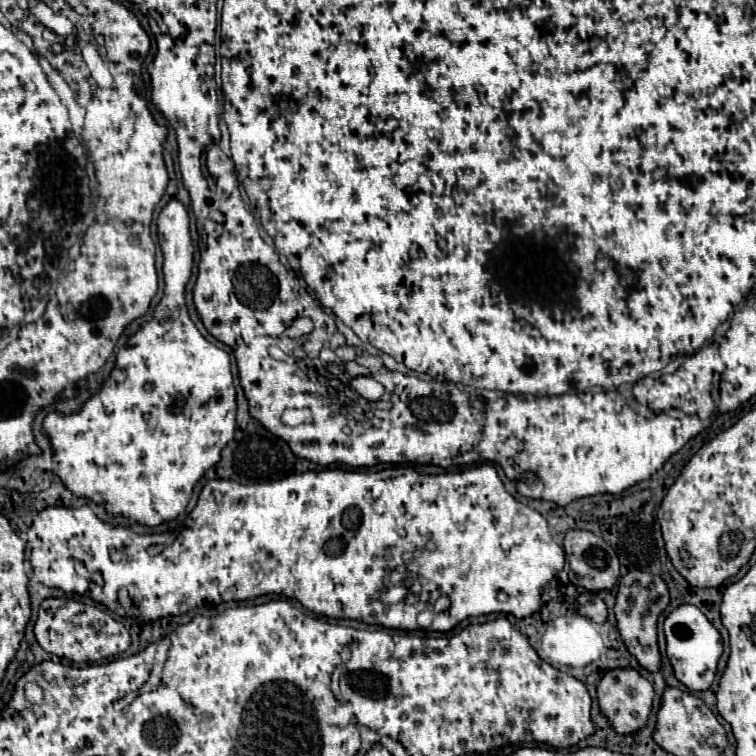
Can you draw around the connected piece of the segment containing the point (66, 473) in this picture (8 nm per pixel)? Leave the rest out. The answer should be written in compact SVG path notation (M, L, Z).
M171 199L163 211L159 213L157 219L157 229L159 229L159 243L161 243L161 251L163 251L163 279L165 279L165 295L159 301L159 305L155 307L153 319L147 321L137 333L133 333L127 341L125 347L119 349L117 353L117 361L115 361L115 369L111 371L109 379L101 385L101 389L89 397L83 403L83 409L79 409L77 413L71 415L61 415L61 413L51 413L43 419L43 433L49 437L51 443L51 451L53 451L53 473L63 481L65 489L73 493L73 497L85 497L91 499L93 503L97 503L99 507L107 507L107 515L123 515L127 519L135 519L139 525L147 525L147 527L155 527L159 523L165 521L173 521L177 519L185 509L187 503L191 499L193 487L195 483L205 475L207 469L211 469L213 465L219 463L221 459L221 451L223 447L235 437L235 413L237 413L237 405L235 405L235 387L233 387L233 375L231 375L231 359L229 353L219 349L217 345L209 343L199 329L195 327L195 323L191 321L187 307L185 307L185 285L191 277L191 267L193 267L193 243L191 243L191 235L189 235L189 213L185 209L185 205L177 199Z

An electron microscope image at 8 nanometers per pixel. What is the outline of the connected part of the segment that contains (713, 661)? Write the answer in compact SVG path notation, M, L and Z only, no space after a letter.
M679 605L671 611L663 623L667 637L667 657L673 665L675 677L691 691L707 691L715 679L719 659L723 655L723 643L719 631L695 605Z

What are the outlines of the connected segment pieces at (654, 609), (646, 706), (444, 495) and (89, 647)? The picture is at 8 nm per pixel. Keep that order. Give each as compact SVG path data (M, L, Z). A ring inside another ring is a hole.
M633 569L621 577L619 593L615 601L617 627L628 652L635 655L637 661L649 671L661 669L661 657L657 649L657 617L663 613L667 605L669 605L669 589L659 575Z
M607 673L597 685L599 709L617 733L635 733L647 725L653 709L653 695L653 685L639 673Z
M489 463L461 473L439 475L423 475L413 467L391 467L373 472L343 469L307 471L289 475L281 481L253 485L215 479L203 487L195 509L185 519L185 527L187 529L177 533L167 549L153 555L149 553L151 545L143 535L103 523L87 505L77 509L47 507L35 517L27 531L27 545L31 547L29 563L43 585L91 597L121 617L127 617L127 611L119 601L119 591L125 589L137 607L141 621L185 615L189 609L205 603L219 605L277 593L297 599L315 615L359 619L385 629L415 632L418 630L417 613L433 609L433 603L441 595L449 595L451 607L443 615L437 615L439 633L451 631L467 617L499 611L515 617L537 613L541 609L541 589L563 569L565 563L563 549L553 541L541 513L519 503L511 493L507 493L495 467ZM347 509L353 509L359 515L357 519L361 519L361 525L353 531L343 527L343 513ZM113 549L121 551L121 557L113 557ZM393 559L399 559L399 571L407 573L409 569L409 573L417 573L417 581L421 583L417 601L411 603L409 599L403 599L395 605L379 601L379 593L387 589L385 577L389 575L389 561ZM75 561L81 561L87 571L99 577L99 581L75 575ZM499 591L509 595L505 603L497 599Z
M65 597L45 599L41 603L33 631L35 631L37 643L47 653L75 663L85 663L85 661L95 663L101 659L109 659L109 657L121 655L131 645L131 637L127 629L111 615L107 615L95 605L85 605L81 601L65 599Z

